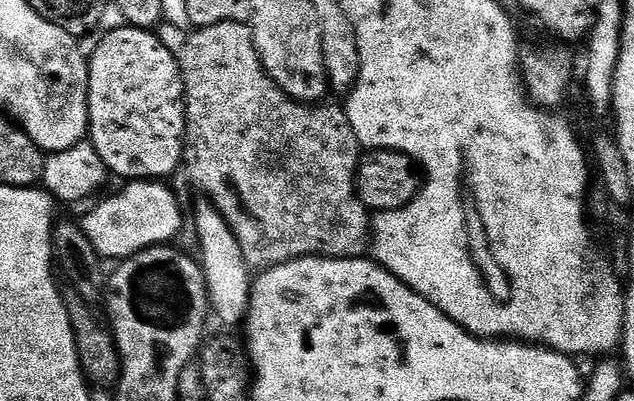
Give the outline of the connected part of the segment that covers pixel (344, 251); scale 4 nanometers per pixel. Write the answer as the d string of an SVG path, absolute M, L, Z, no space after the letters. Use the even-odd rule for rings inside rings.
M240 21L219 23L202 27L191 32L193 35L184 43L184 48L178 51L180 76L184 82L184 157L183 170L188 170L192 183L205 195L207 202L213 205L228 222L236 235L244 254L244 260L249 268L267 269L278 263L285 263L291 259L301 259L307 255L318 255L325 259L342 259L357 254L360 246L365 246L370 235L370 212L362 200L356 198L356 184L354 172L360 161L362 148L350 129L347 114L336 107L325 105L309 105L297 103L289 99L276 88L270 76L264 72L260 58L256 55L256 47L252 44L252 32Z

